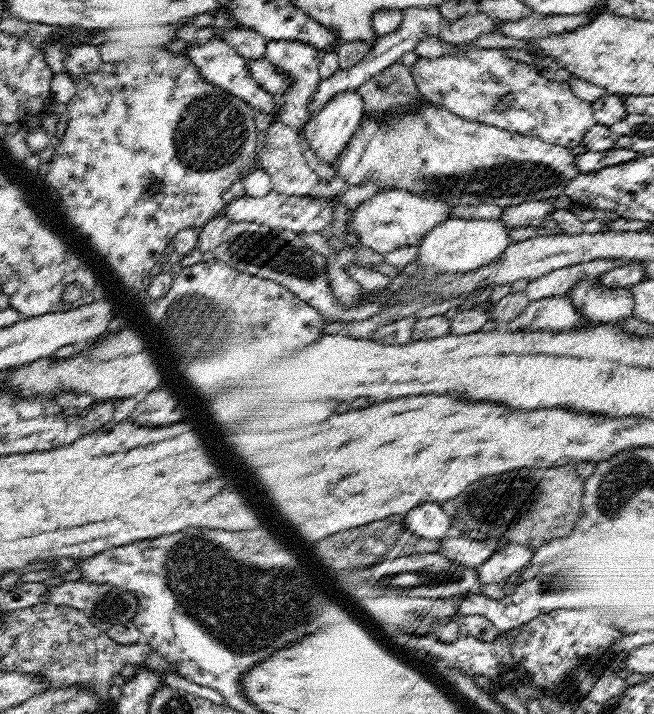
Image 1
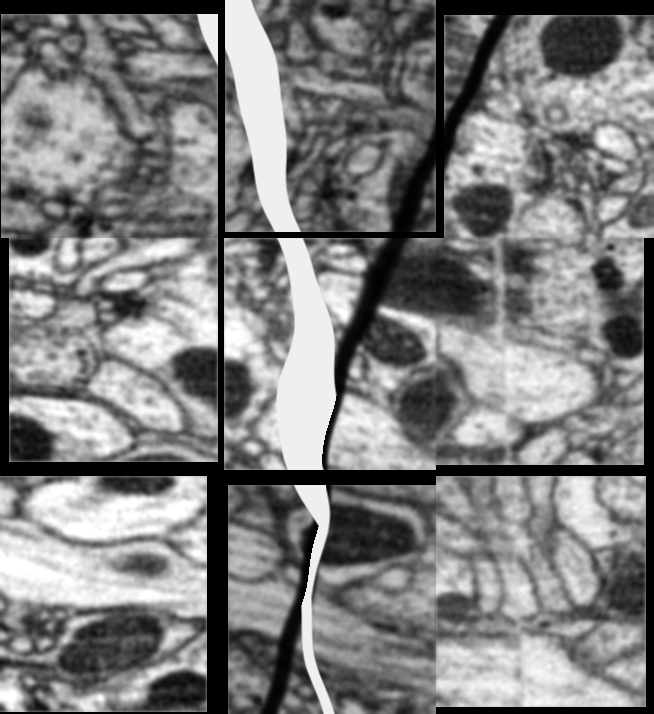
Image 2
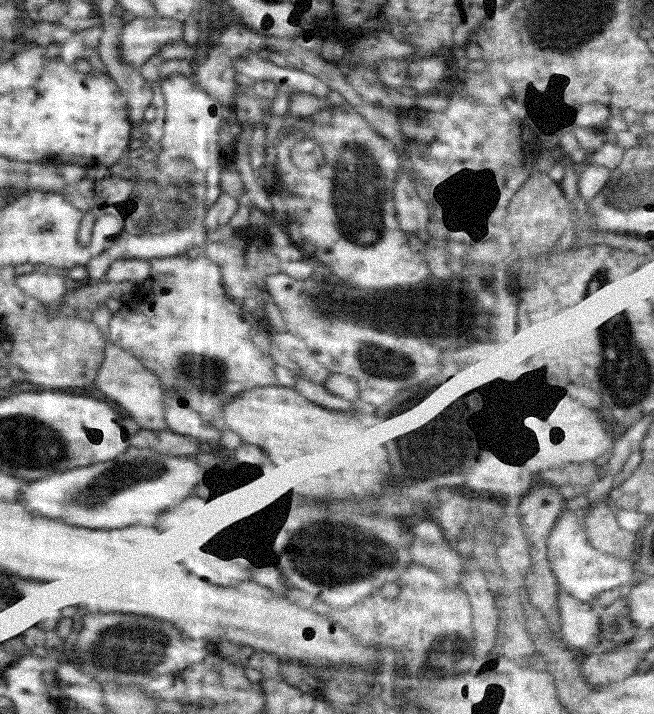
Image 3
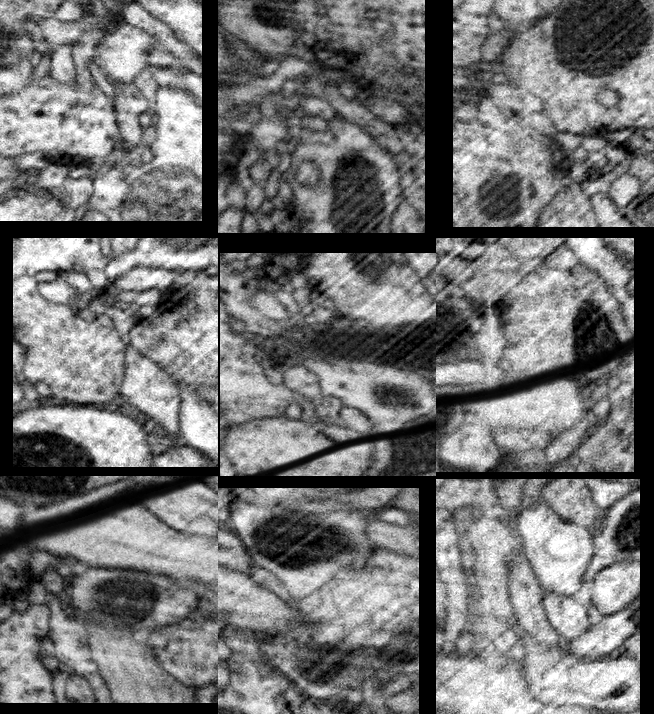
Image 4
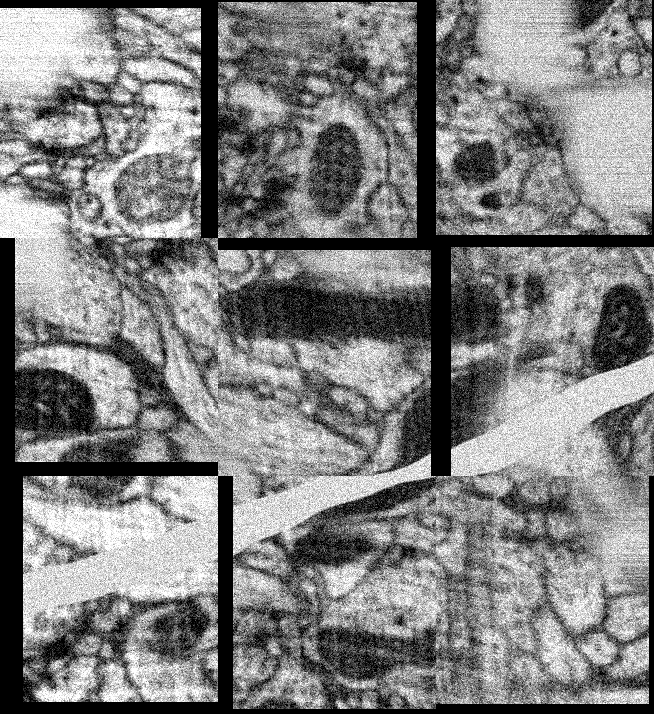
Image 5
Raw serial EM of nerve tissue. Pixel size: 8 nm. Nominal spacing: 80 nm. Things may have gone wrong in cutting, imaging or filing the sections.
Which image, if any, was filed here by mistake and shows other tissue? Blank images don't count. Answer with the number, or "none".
1

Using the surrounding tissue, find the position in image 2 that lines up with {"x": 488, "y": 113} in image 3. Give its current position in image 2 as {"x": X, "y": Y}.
{"x": 504, "y": 128}

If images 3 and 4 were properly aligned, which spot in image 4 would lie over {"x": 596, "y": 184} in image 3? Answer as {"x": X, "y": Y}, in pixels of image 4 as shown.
{"x": 624, "y": 199}

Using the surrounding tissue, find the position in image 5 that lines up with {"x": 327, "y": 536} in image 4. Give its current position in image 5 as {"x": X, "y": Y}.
{"x": 368, "y": 539}

